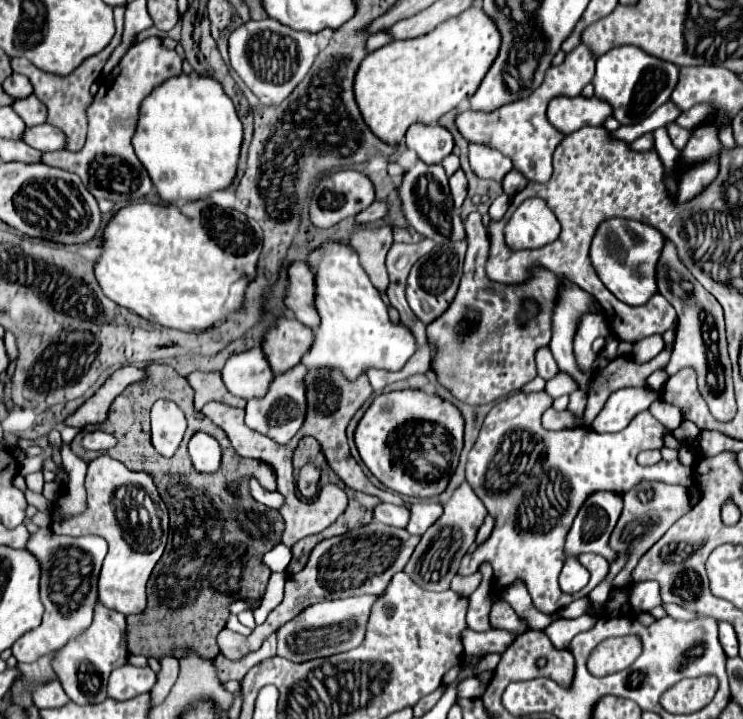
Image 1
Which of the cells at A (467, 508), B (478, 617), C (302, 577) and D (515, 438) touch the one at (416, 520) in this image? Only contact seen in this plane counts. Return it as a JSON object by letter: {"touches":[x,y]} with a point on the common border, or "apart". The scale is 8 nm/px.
{"A":{"touches":[431,525]},"B":"apart","C":{"touches":[412,533]},"D":"apart"}

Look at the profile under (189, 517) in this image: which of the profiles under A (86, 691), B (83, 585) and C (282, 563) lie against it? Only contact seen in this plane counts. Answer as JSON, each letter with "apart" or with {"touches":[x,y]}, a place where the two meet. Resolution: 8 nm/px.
{"A":{"touches":[126,636]},"B":"apart","C":{"touches":[263,557]}}

